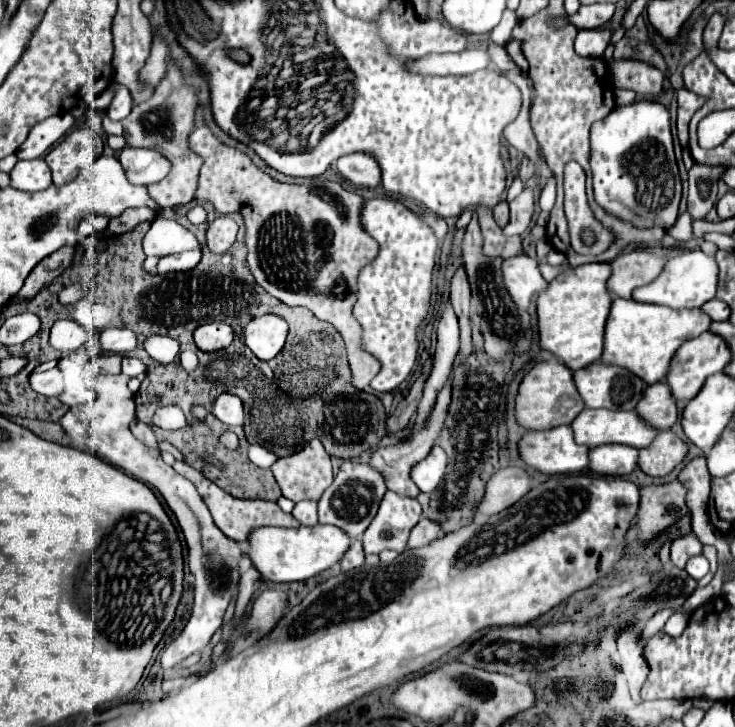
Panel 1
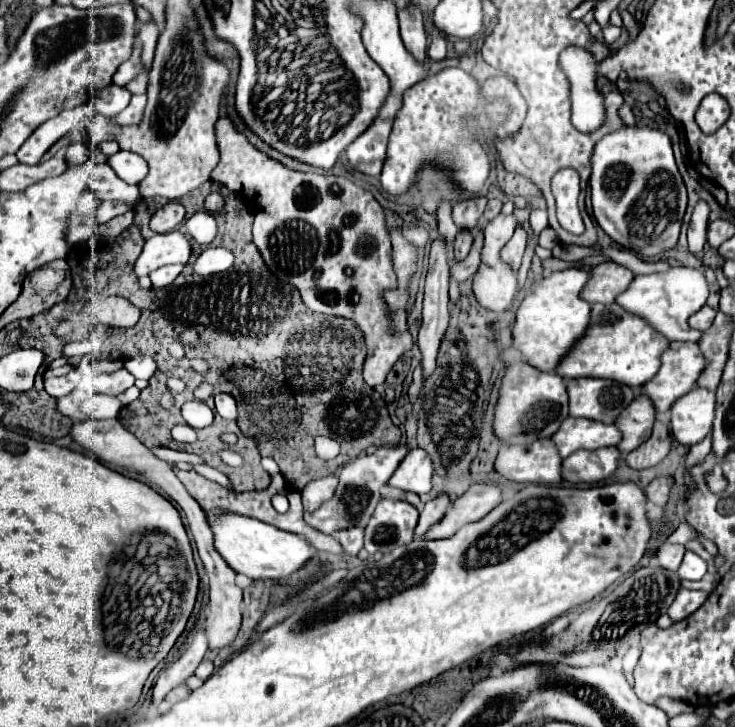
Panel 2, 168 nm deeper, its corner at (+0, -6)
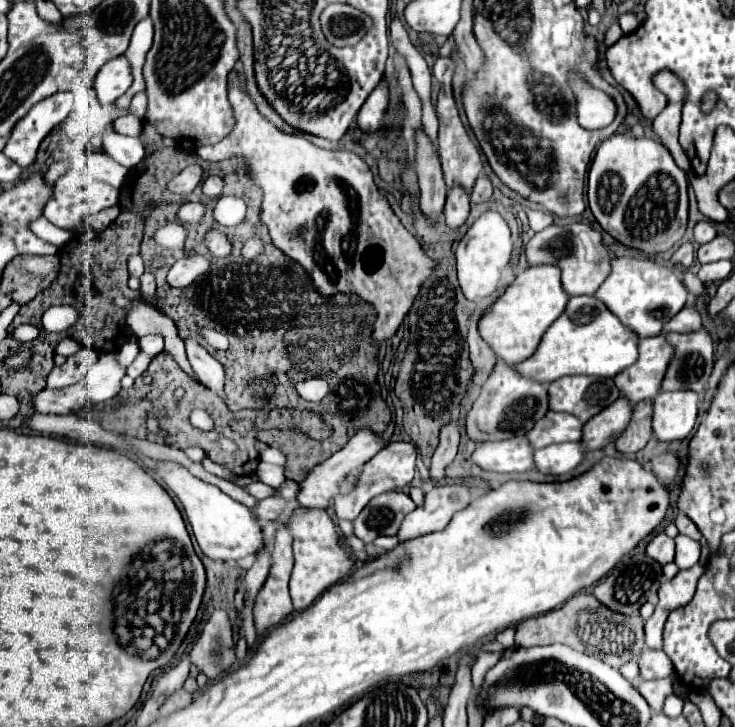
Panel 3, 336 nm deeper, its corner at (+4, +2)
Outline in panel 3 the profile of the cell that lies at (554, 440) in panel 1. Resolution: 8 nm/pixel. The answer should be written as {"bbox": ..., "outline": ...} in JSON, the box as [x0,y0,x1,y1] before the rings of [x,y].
{"bbox":[473,437,535,473],"outline":[[[513,437],[509,441],[479,443],[473,453],[473,461],[487,471],[495,473],[523,473],[535,469],[533,445],[527,437]]]}

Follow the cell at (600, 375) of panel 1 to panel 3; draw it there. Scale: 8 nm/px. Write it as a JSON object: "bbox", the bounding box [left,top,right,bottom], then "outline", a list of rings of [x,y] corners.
{"bbox":[549,375,621,423],"outline":[[[573,375],[561,377],[549,385],[549,407],[565,411],[583,423],[619,399],[621,391],[613,379]]]}

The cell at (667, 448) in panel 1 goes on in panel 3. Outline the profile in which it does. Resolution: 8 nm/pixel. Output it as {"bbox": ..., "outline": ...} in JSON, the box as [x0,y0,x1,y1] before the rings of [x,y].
{"bbox":[615,401,653,455],"outline":[[[641,401],[633,407],[633,419],[631,419],[629,427],[615,441],[615,447],[619,453],[633,455],[649,443],[649,439],[653,437],[653,427],[651,427],[653,407],[651,405],[653,405],[651,401]]]}

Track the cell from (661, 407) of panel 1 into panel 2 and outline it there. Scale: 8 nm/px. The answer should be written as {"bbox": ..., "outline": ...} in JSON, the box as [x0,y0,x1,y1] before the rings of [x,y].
{"bbox":[615,395,655,455],"outline":[[[645,395],[635,397],[629,409],[625,409],[625,413],[621,413],[621,417],[617,417],[615,421],[615,427],[623,435],[621,443],[617,445],[619,453],[627,455],[637,445],[641,445],[649,437],[653,421],[655,421],[655,407],[651,405],[651,401]]]}

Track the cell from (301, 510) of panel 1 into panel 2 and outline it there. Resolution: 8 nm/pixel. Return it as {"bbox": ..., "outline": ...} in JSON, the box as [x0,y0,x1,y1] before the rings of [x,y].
{"bbox":[301,475,339,511],"outline":[[[327,475],[327,477],[321,477],[321,479],[307,483],[301,491],[305,511],[313,511],[313,509],[321,507],[327,499],[331,499],[335,495],[337,485],[339,485],[337,475]]]}

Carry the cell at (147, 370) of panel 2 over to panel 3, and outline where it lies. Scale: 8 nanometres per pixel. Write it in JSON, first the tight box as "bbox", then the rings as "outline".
{"bbox":[137,335,163,357],"outline":[[[159,335],[141,337],[141,339],[137,339],[137,343],[139,343],[139,349],[149,357],[155,357],[155,355],[159,355],[163,351],[163,339]]]}

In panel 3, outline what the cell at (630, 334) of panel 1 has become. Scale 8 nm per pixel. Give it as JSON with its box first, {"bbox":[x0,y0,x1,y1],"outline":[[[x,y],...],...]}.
{"bbox":[515,295,637,383],"outline":[[[587,295],[571,297],[565,313],[547,329],[533,357],[519,363],[515,369],[539,383],[551,383],[565,375],[615,377],[637,361],[637,341],[637,333],[627,325],[621,325],[617,315],[609,313],[603,301]]]}

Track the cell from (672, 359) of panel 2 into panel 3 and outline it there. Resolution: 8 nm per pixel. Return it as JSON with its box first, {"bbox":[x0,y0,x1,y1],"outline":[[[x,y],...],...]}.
{"bbox":[615,335,673,405],"outline":[[[665,335],[641,339],[637,363],[631,369],[625,369],[623,373],[619,373],[615,377],[615,385],[621,389],[621,393],[625,397],[629,397],[629,401],[633,405],[637,405],[639,401],[645,401],[645,399],[653,399],[661,391],[661,381],[665,379],[665,367],[669,367],[671,359],[673,359],[673,345],[669,345]]]}

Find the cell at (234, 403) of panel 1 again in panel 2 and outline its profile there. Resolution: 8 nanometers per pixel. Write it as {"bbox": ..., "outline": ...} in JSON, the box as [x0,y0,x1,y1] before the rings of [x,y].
{"bbox":[215,395,237,421],"outline":[[[215,395],[215,409],[225,419],[231,419],[231,421],[237,419],[237,407],[231,395]]]}

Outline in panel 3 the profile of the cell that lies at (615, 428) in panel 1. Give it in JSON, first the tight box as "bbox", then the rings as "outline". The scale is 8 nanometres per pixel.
{"bbox":[527,411,583,449],"outline":[[[549,411],[535,427],[527,433],[531,445],[535,449],[543,449],[547,445],[567,443],[567,441],[581,441],[583,437],[583,423],[569,413]]]}

